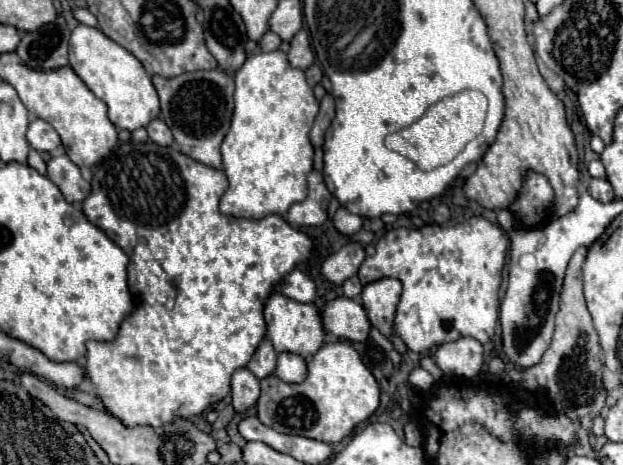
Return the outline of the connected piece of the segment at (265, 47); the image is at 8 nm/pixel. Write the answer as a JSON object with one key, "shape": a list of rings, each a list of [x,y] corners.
{"shape":[[[266,32],[266,34],[260,38],[258,44],[260,44],[260,50],[262,50],[262,52],[272,52],[272,50],[276,50],[276,48],[280,46],[280,42],[282,42],[282,40],[280,40],[274,32]]]}

